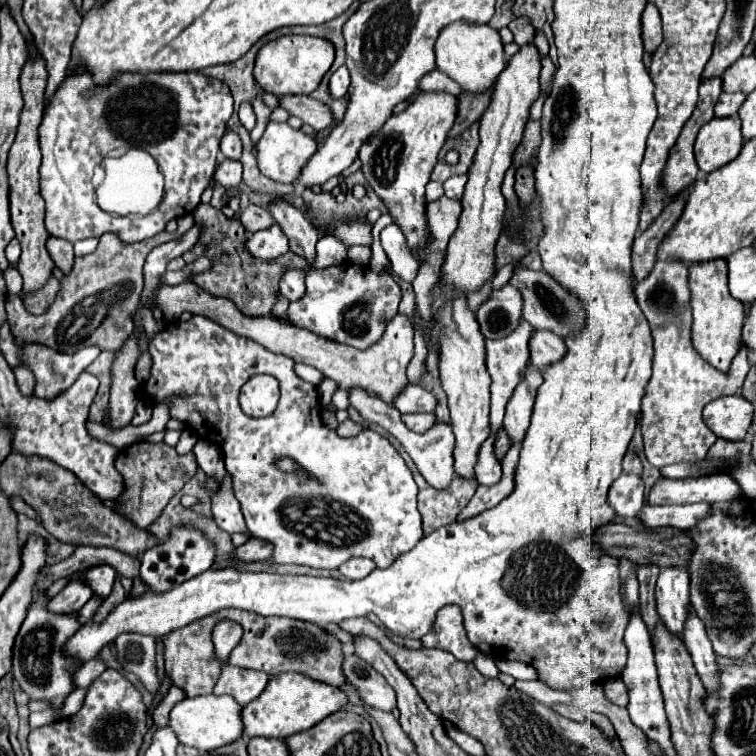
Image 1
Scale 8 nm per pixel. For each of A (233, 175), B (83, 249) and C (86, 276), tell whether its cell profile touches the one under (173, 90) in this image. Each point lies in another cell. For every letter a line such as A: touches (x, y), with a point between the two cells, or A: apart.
A: touches (215, 168)
B: touches (86, 238)
C: touches (128, 243)

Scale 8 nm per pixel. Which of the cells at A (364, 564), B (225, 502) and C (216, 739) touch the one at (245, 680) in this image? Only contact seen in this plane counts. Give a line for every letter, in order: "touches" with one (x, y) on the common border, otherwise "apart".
A: apart
B: apart
C: touches (231, 697)

